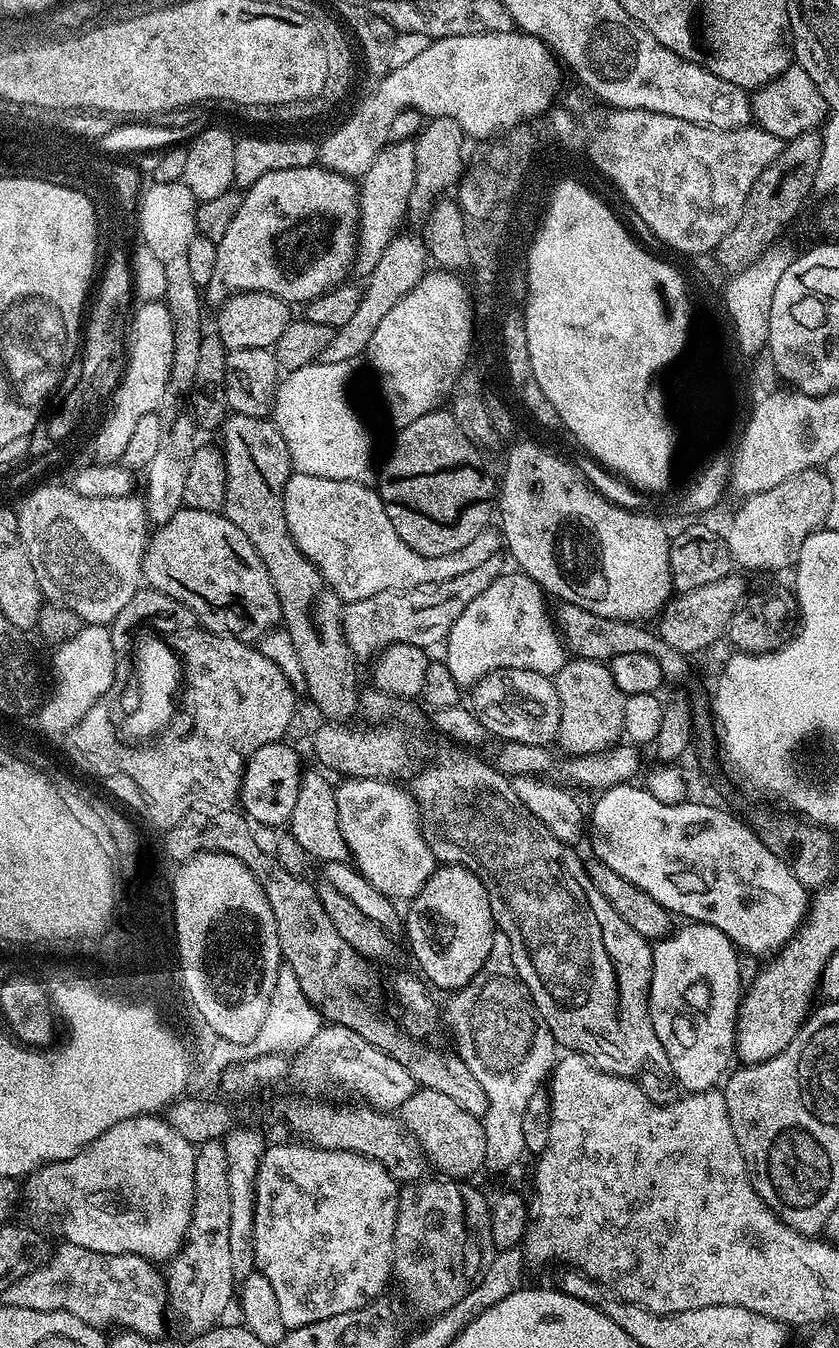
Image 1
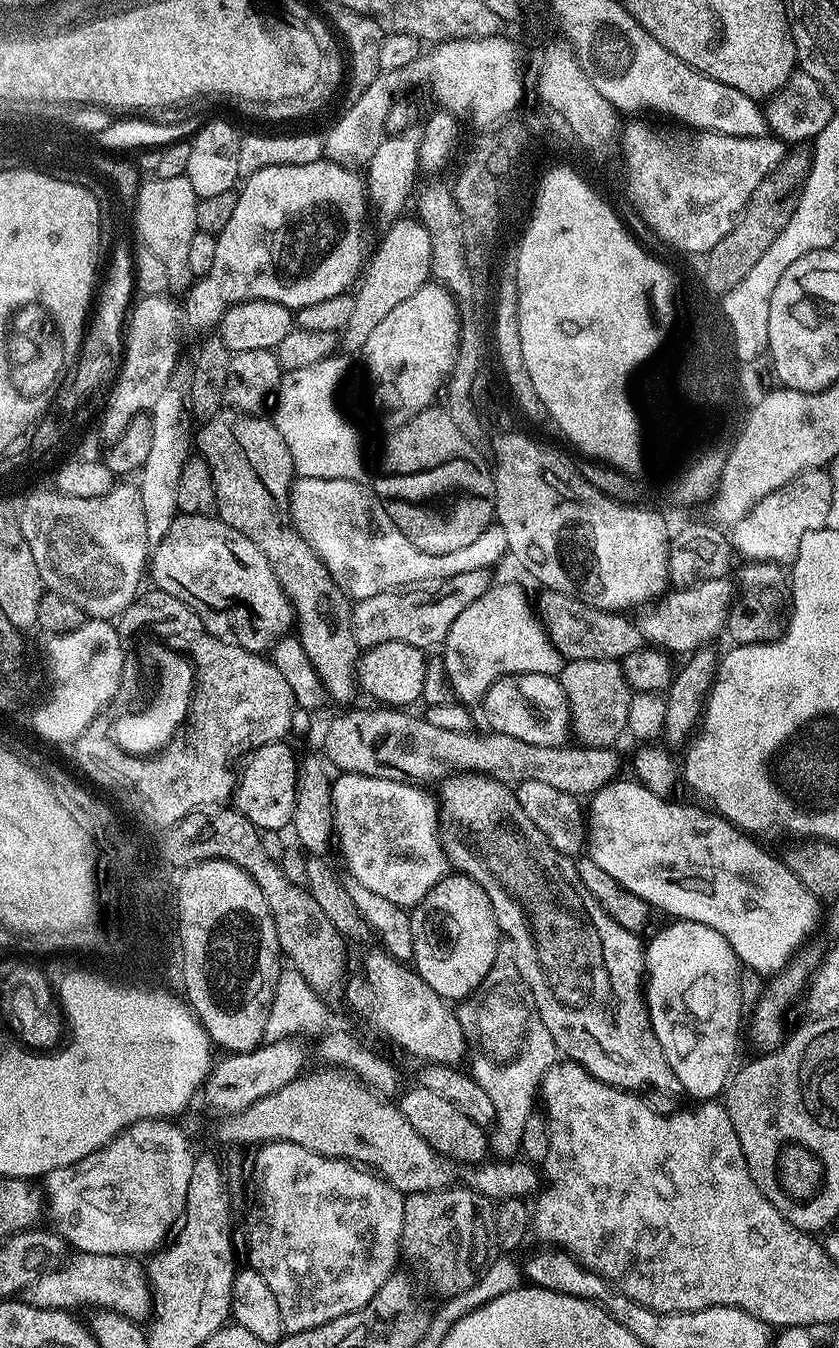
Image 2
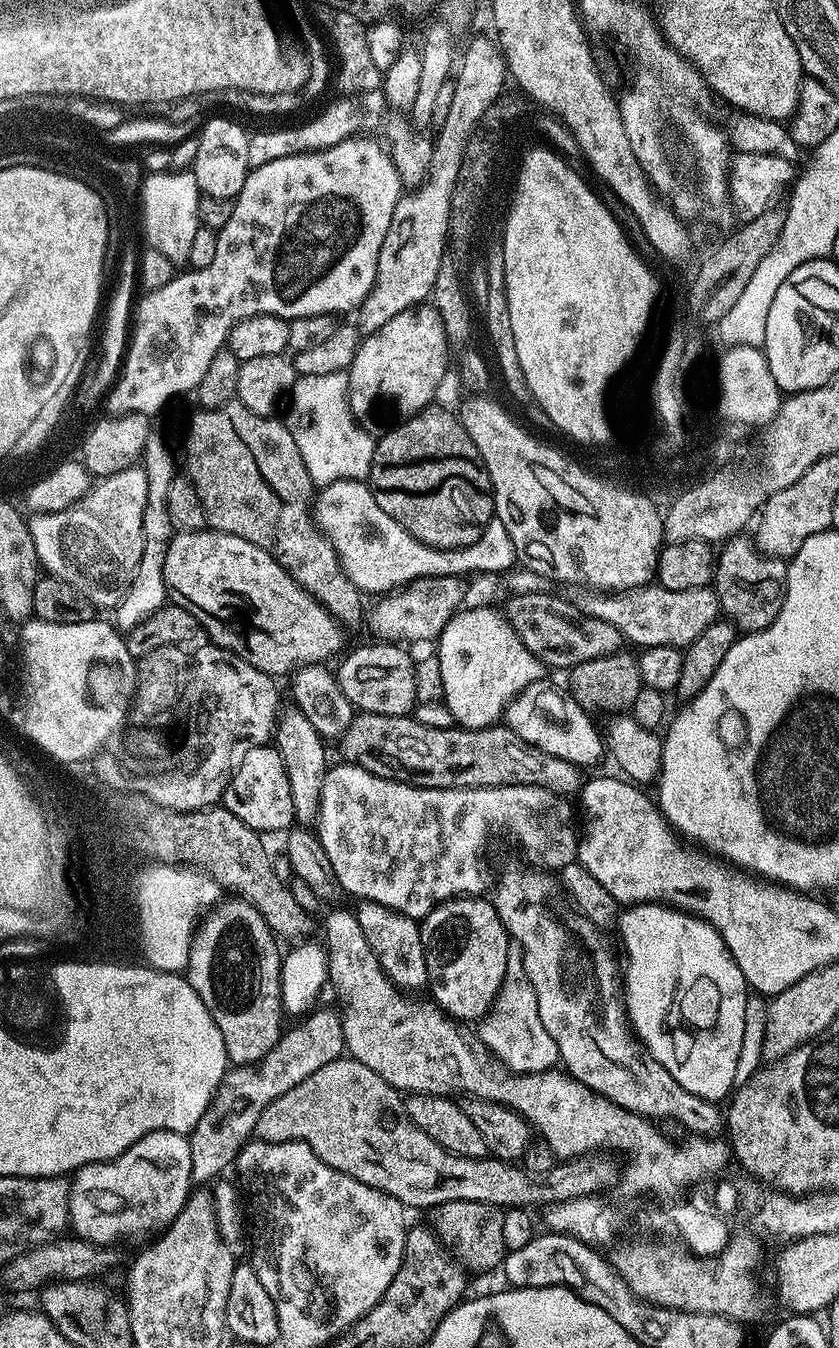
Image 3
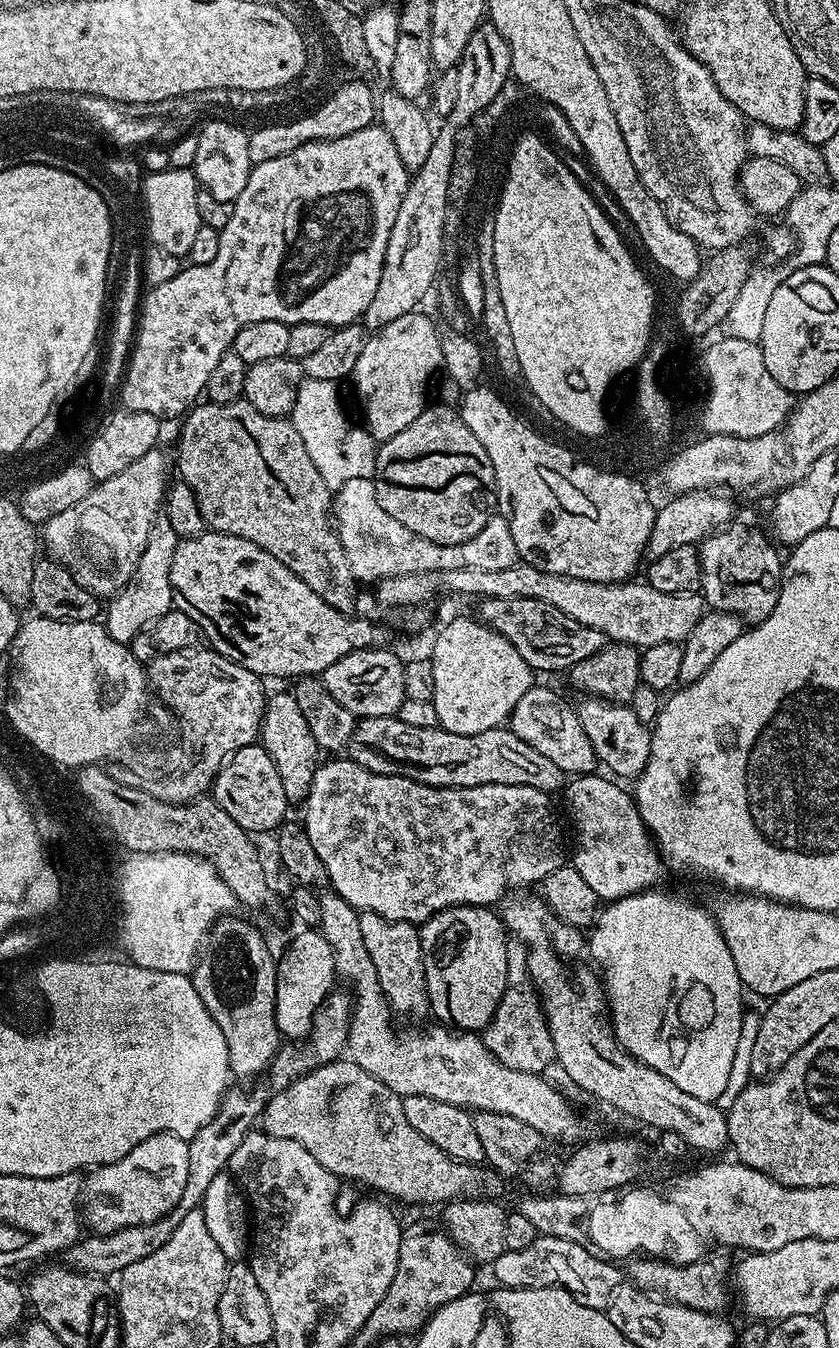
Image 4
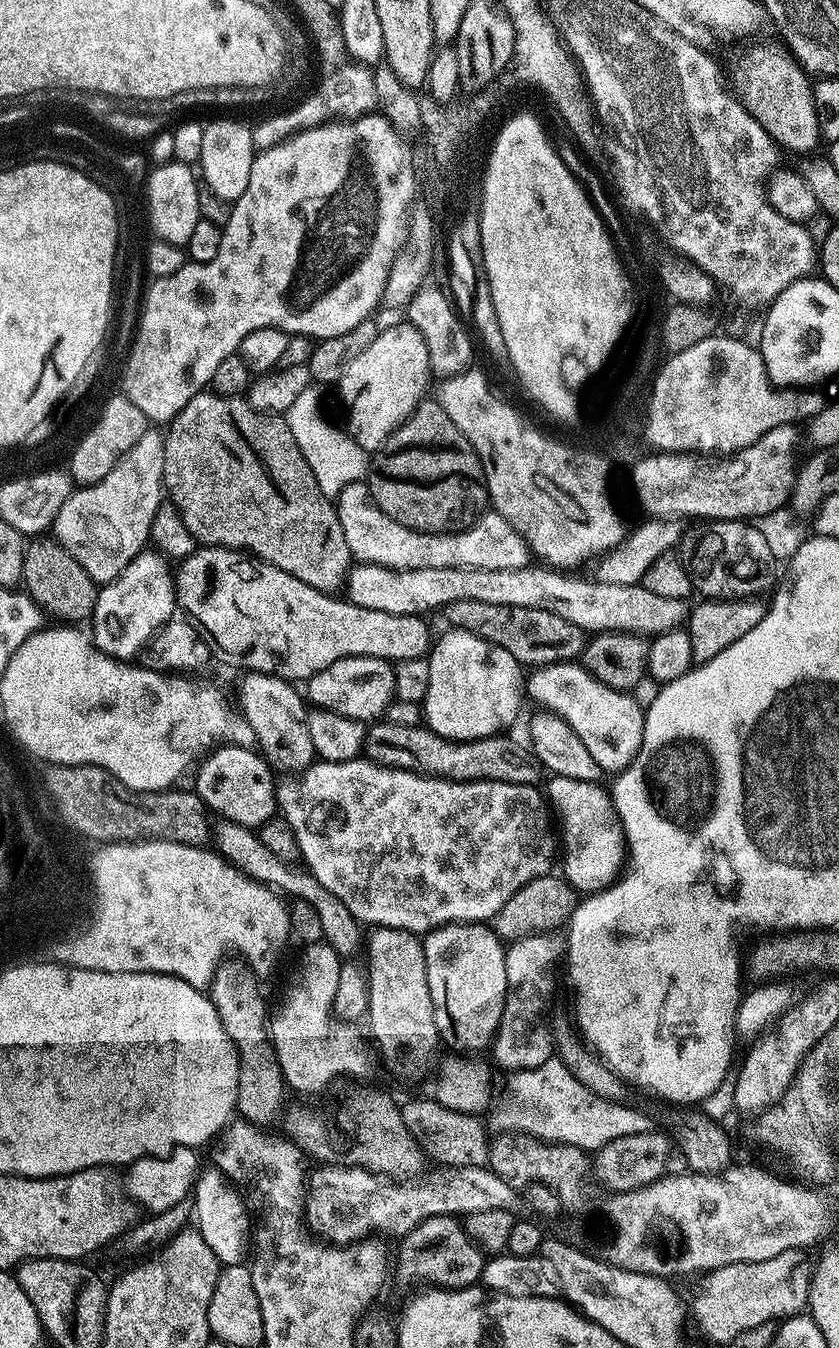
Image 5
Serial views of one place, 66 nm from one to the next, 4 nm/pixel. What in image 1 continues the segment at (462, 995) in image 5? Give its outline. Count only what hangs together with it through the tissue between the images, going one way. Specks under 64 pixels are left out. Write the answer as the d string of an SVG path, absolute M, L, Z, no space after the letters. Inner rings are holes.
M445 863L443 866L437 867L436 873L434 873L434 875L428 879L424 889L422 889L418 896L410 901L410 903L407 905L407 908L406 932L408 928L408 944L410 947L412 947L413 958L416 959L418 963L420 963L421 969L419 968L419 971L422 973L423 979L427 981L427 983L431 985L433 989L448 988L447 990L455 990L458 988L464 988L468 984L473 983L473 981L475 981L477 977L479 977L481 973L485 971L484 963L487 962L488 955L490 955L492 952L492 943L495 942L496 936L498 937L498 932L494 927L494 921L492 919L492 897L488 895L486 886L481 880L479 880L479 878L476 877L476 873L471 872L471 870L468 868L464 868L461 864Z

